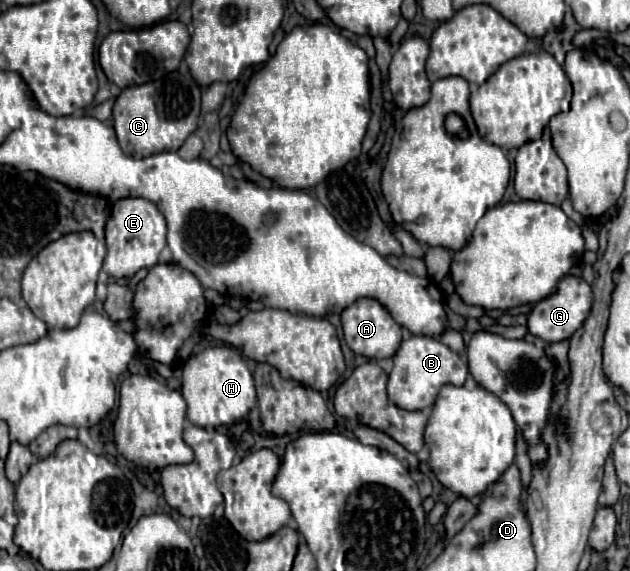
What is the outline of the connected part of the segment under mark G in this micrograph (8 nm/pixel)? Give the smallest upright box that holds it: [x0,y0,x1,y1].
[528,276,592,342]

